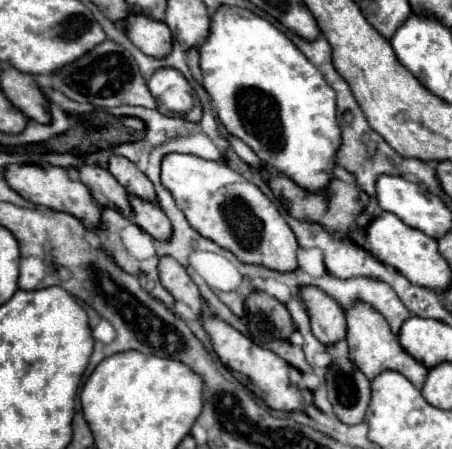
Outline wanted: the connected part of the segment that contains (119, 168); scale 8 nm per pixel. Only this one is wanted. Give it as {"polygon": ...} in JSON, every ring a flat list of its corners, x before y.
{"polygon":[[111,155,107,169,109,169,111,175,127,189,127,193,137,195,137,197,141,197,143,201,149,201,149,203,159,205,157,193,155,193,155,189,153,189,153,183,149,181,149,177,147,177,145,173,139,171,139,167,137,167,135,163,131,163,131,161,125,159,125,157]]}

